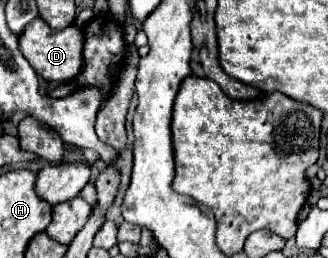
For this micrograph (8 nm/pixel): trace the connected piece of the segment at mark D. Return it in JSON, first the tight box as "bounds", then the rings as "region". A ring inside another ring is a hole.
{"bounds":[18,18,84,82],"region":[[[34,18],[18,36],[20,50],[24,58],[32,64],[36,74],[42,76],[44,80],[54,80],[54,82],[70,82],[78,76],[82,68],[82,44],[84,44],[82,40],[84,40],[82,28],[72,24],[64,30],[52,30],[42,18]]]}

